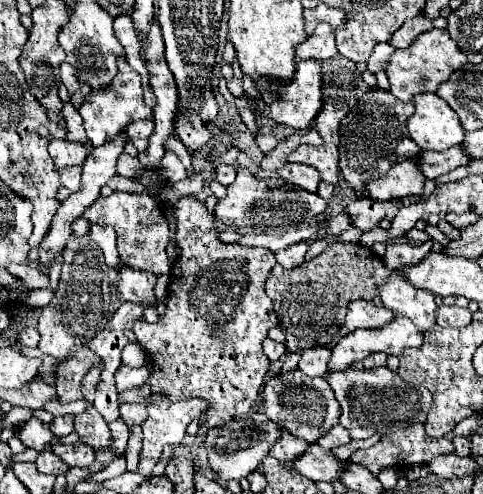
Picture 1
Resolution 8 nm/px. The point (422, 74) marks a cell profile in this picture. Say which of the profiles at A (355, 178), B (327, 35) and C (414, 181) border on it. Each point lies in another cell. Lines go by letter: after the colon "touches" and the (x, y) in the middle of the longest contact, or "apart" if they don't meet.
A: touches (397, 98)
B: apart
C: apart

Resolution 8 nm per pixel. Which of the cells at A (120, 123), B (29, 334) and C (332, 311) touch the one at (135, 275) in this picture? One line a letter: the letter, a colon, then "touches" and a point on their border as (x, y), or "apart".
A: apart
B: apart
C: apart

